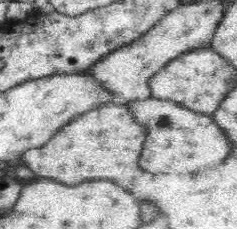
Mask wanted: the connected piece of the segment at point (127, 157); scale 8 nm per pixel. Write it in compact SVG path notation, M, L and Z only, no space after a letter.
M114 101L113 104L109 104L109 106L101 106L101 108L95 108L91 110L91 112L85 113L84 115L75 118L75 120L71 121L63 128L59 129L51 137L51 140L48 140L43 146L26 150L22 154L22 159L24 165L29 167L40 178L53 179L54 181L60 182L61 184L67 186L79 185L89 181L115 180L115 184L117 184L117 186L123 187L126 186L125 182L133 182L133 180L137 178L137 174L141 174L141 172L143 172L143 170L141 170L141 167L139 167L138 162L141 156L141 151L143 150L145 144L145 140L146 140L145 128L142 128L141 125L137 124L137 121L133 120L133 116L130 116L129 108L126 108L126 103L122 101Z

